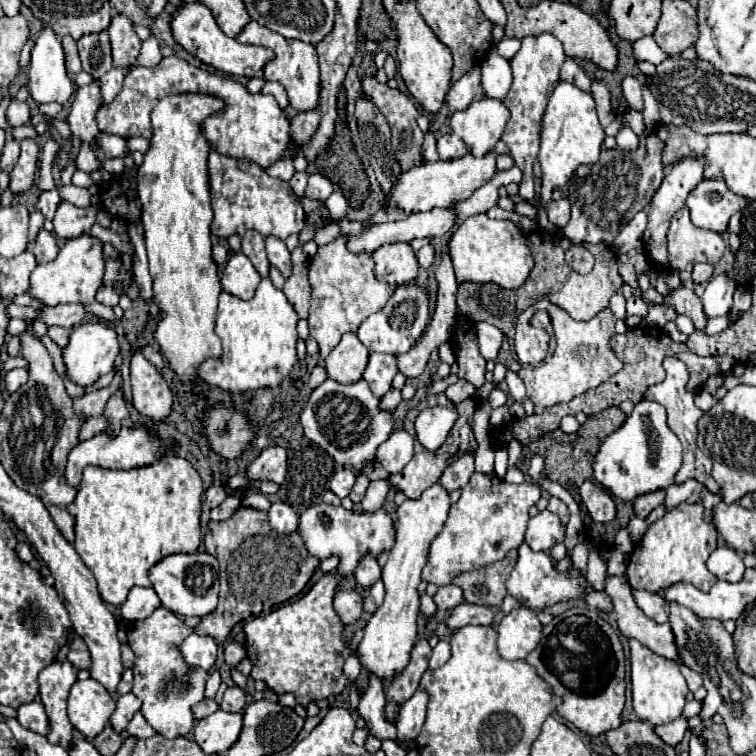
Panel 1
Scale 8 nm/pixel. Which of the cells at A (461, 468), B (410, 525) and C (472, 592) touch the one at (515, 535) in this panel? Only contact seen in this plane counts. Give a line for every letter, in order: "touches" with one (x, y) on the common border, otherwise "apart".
A: touches (468, 479)
B: touches (432, 540)
C: touches (484, 565)

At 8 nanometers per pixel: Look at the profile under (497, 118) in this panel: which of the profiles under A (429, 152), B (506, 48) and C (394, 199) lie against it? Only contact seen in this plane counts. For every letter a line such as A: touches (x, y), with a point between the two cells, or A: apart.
A: apart
B: apart
C: touches (479, 157)

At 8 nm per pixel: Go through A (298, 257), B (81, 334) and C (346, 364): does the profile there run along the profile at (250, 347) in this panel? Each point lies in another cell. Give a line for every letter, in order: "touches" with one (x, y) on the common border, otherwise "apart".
A: touches (291, 303)
B: apart
C: apart

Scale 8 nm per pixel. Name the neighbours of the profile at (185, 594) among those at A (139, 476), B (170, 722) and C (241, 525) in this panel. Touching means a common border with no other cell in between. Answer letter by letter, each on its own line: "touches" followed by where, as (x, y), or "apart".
A: touches (164, 557)
B: touches (172, 611)
C: touches (219, 582)

